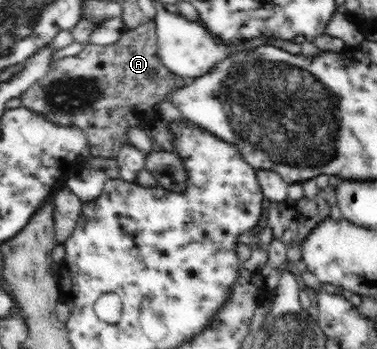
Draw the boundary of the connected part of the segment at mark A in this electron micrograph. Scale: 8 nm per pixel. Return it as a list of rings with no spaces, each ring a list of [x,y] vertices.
[[[155,20],[144,21],[135,29],[127,28],[118,41],[111,45],[86,44],[75,56],[59,59],[50,67],[42,79],[34,82],[22,95],[21,105],[34,113],[41,114],[56,125],[79,127],[89,141],[93,157],[115,158],[122,146],[129,144],[128,127],[146,128],[153,125],[159,117],[156,105],[167,101],[168,95],[191,83],[191,78],[178,76],[171,72],[159,56]]]

